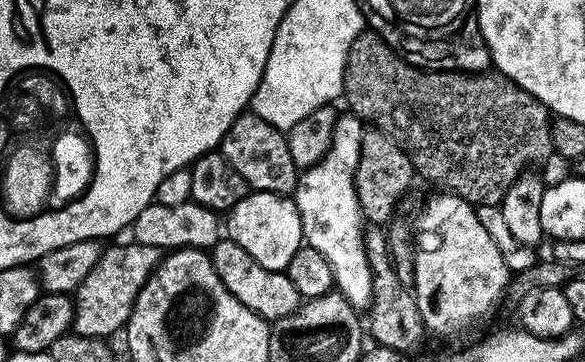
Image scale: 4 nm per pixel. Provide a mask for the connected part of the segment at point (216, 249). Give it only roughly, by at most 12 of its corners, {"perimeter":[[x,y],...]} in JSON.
{"perimeter":[[234,239],[211,248],[219,281],[266,321],[303,300],[285,271],[263,269]]}

